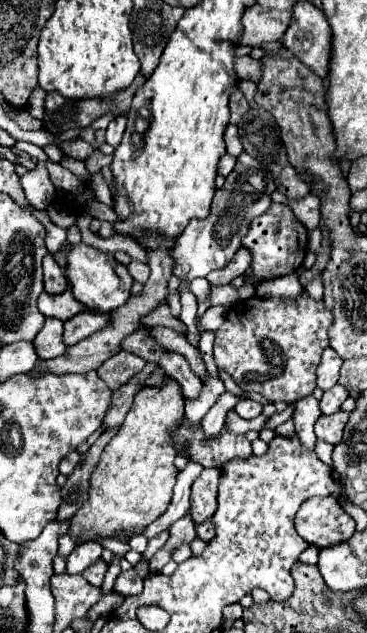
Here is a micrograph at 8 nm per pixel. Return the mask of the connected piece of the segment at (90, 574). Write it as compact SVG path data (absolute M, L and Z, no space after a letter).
M98 558L92 566L88 566L86 570L84 570L84 578L86 580L90 580L94 586L100 586L102 582L104 582L104 574L106 574L106 570L108 570L108 564L102 560L102 558Z

